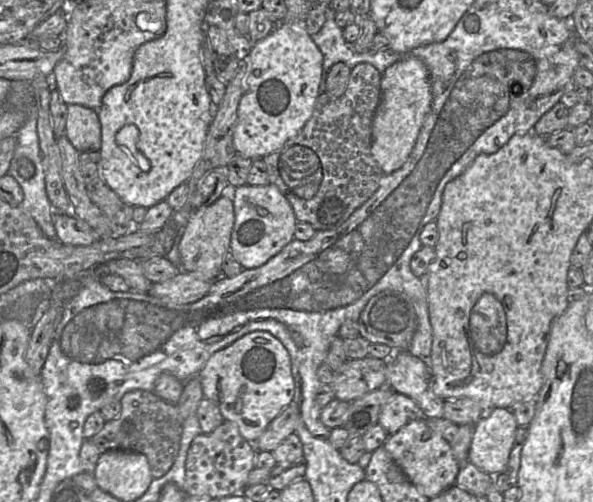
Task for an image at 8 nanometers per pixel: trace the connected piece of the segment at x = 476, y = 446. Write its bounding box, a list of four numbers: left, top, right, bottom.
[469,409,517,476]

